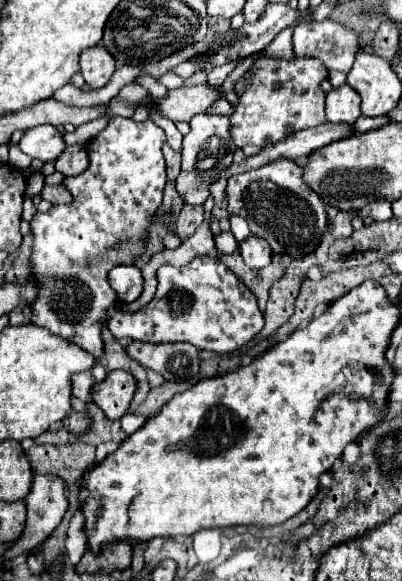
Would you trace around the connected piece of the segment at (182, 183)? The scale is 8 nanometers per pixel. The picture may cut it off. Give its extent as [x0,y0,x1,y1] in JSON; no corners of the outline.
[177,115,237,205]

